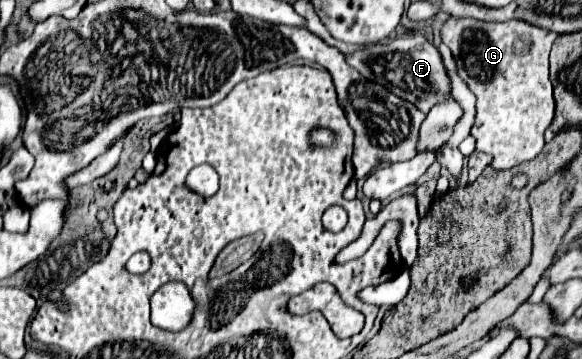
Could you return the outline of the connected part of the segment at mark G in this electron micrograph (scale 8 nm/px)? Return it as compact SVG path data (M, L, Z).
M450 17L442 27L442 41L460 63L456 65L458 75L478 99L476 123L470 135L476 139L478 151L492 155L490 167L496 171L530 161L544 149L544 133L556 109L548 77L548 55L554 39L554 33L516 19L486 23Z

